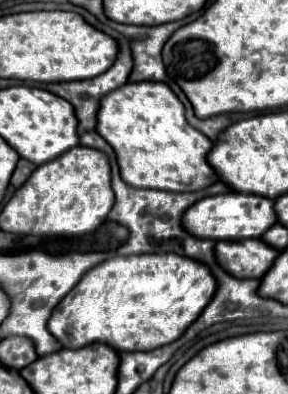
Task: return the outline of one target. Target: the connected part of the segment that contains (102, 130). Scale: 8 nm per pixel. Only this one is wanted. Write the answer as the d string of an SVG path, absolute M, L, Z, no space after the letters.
M129 82L103 96L97 132L113 146L123 180L135 188L195 192L219 180L207 162L213 142L185 120L183 104L165 82Z

